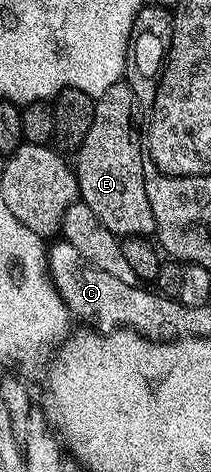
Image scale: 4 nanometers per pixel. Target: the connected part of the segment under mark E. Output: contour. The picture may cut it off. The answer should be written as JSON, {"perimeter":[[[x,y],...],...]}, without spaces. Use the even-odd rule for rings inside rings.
{"perimeter":[[[121,82],[110,86],[110,90],[95,97],[95,101],[94,122],[90,122],[90,130],[75,153],[77,156],[76,164],[74,160],[74,171],[79,199],[86,206],[90,206],[90,210],[94,210],[96,221],[106,226],[106,230],[113,232],[116,237],[151,237],[156,231],[156,223],[150,210],[150,198],[146,198],[144,185],[146,152],[142,147],[142,109],[138,106],[138,98],[134,98],[134,90],[130,90],[128,84]]]}

